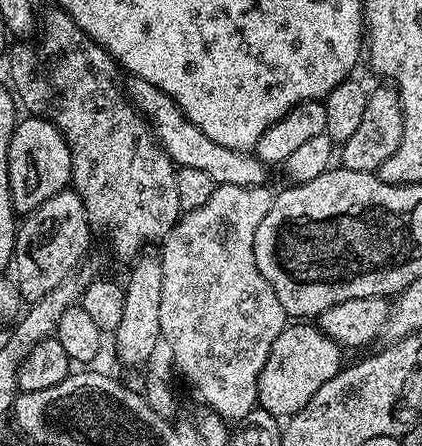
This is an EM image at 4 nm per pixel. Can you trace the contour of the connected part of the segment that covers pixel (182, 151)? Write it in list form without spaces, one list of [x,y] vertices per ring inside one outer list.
[[[135,76],[128,78],[129,82],[124,82],[123,88],[133,103],[134,109],[149,122],[154,137],[161,142],[168,157],[173,158],[173,164],[177,167],[195,167],[195,171],[207,171],[211,179],[217,185],[239,185],[251,187],[252,185],[265,185],[266,166],[262,165],[258,157],[252,152],[223,147],[223,143],[215,143],[215,139],[207,139],[191,119],[177,106],[155,83],[147,83],[143,79]]]

